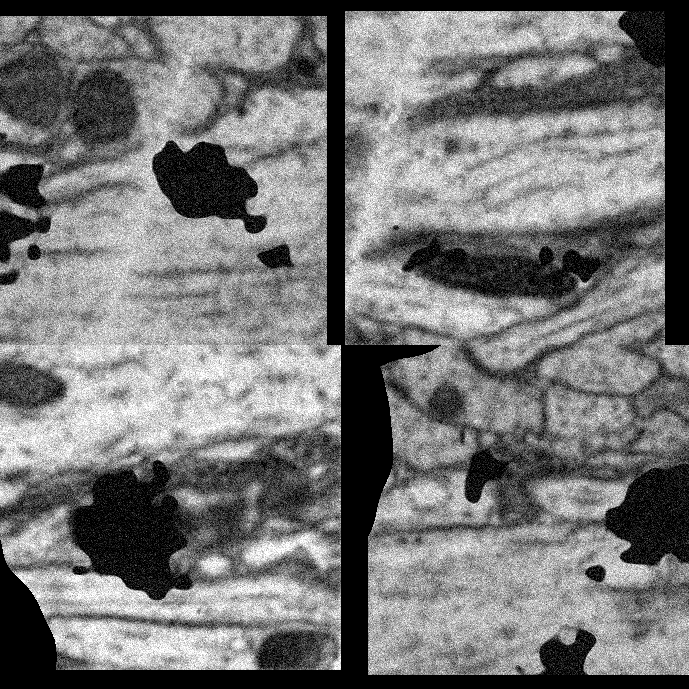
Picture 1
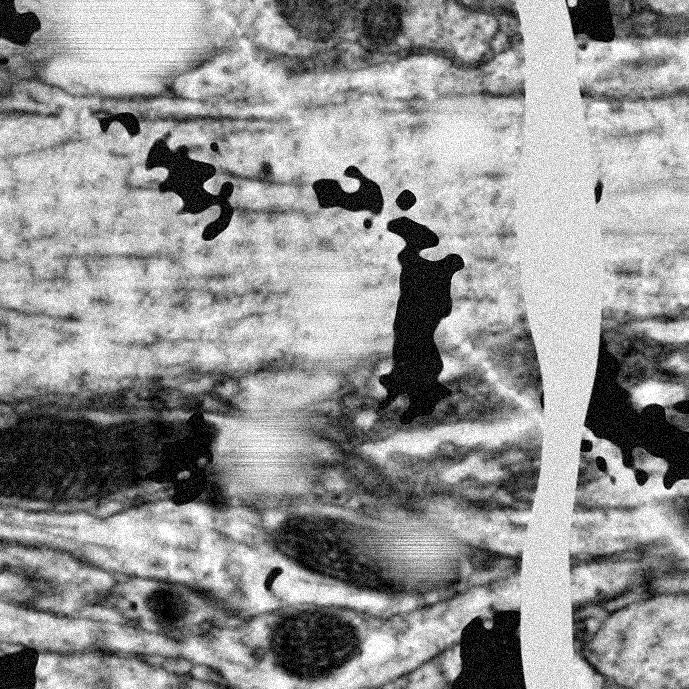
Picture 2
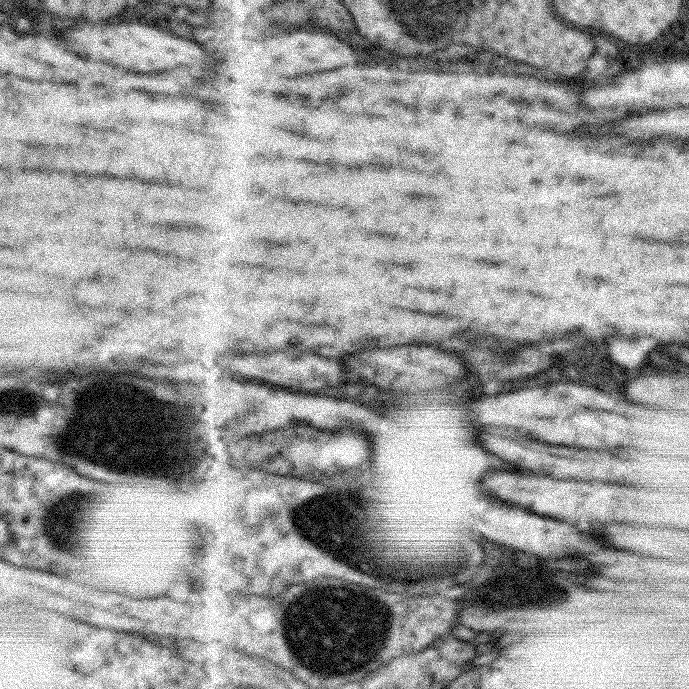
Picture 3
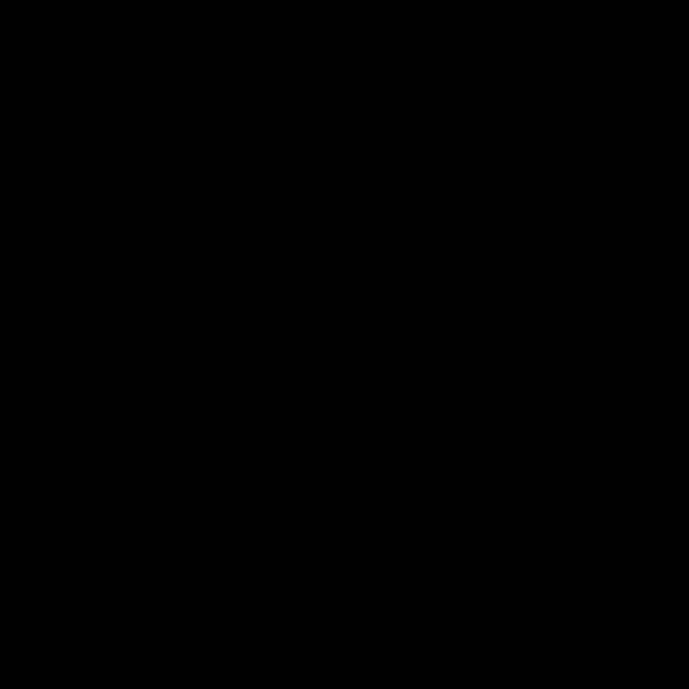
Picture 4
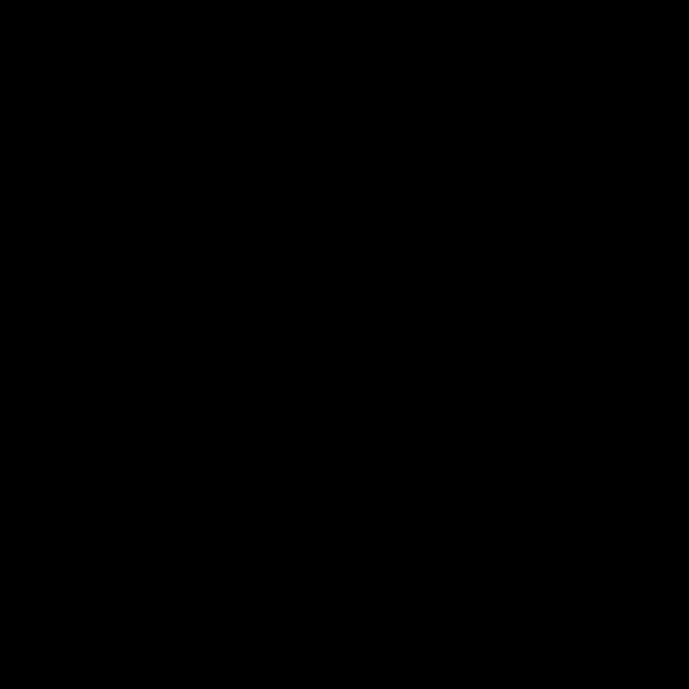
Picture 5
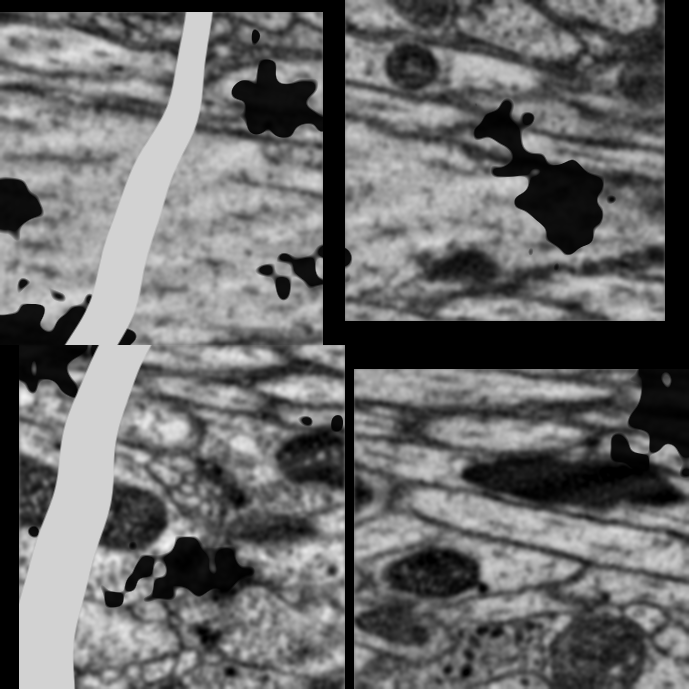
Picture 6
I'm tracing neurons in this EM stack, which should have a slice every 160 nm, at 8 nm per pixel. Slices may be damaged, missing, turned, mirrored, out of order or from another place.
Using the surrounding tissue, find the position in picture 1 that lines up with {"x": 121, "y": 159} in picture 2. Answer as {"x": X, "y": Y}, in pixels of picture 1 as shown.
{"x": 576, "y": 566}

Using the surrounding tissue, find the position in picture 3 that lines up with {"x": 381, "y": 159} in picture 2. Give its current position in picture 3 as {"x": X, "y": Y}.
{"x": 459, "y": 165}

